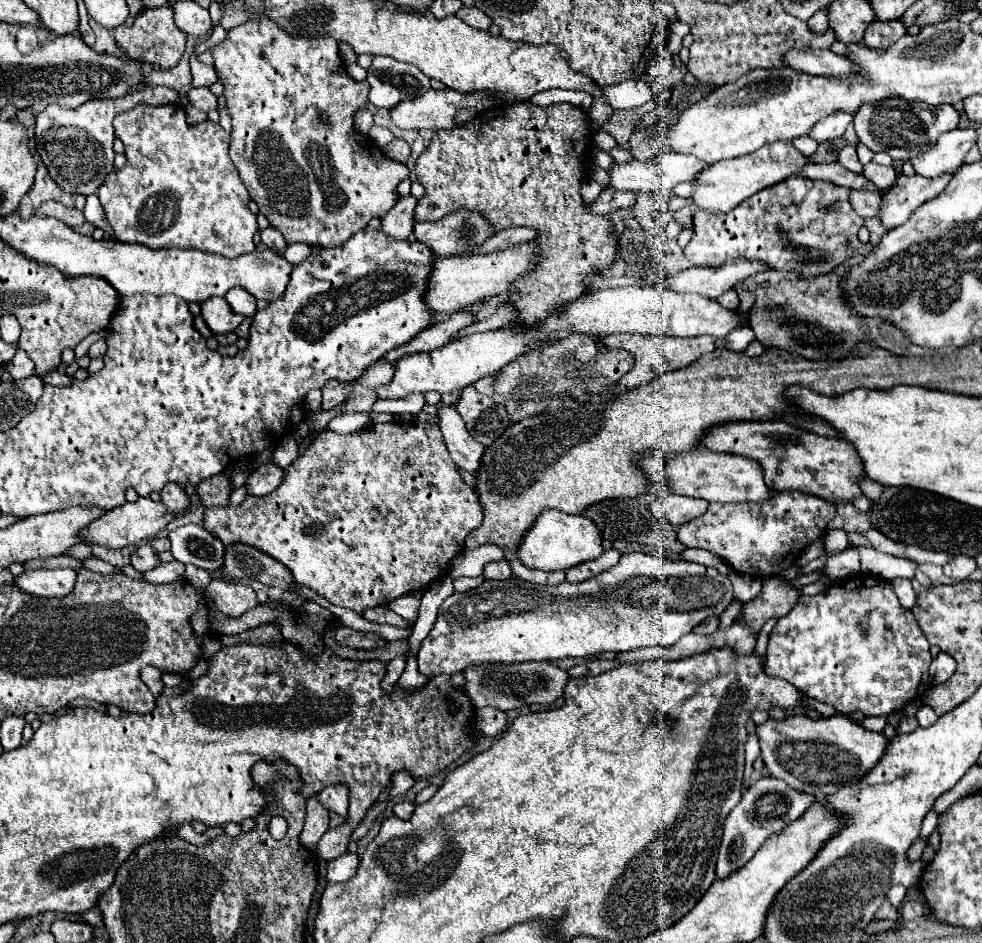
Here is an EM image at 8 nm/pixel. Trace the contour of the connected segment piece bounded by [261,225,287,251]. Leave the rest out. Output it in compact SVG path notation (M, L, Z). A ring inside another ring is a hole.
M267 227L265 231L261 231L261 241L267 245L267 247L277 247L277 249L285 249L285 239L283 239L283 235L275 229L275 227Z

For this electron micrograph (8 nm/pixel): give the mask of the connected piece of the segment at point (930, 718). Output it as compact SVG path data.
M923 705L917 711L917 721L919 721L919 727L931 727L937 721L937 715L935 715L935 711L929 705Z

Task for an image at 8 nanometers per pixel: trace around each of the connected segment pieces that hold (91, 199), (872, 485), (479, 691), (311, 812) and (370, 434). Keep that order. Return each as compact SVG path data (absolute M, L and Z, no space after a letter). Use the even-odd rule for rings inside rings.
M89 195L87 197L87 205L85 205L85 211L83 213L85 213L85 219L91 225L103 229L105 233L111 233L111 225L105 219L105 209L103 209L103 205L101 205L101 201L99 201L97 195Z
M863 479L863 481L861 481L861 491L863 491L863 495L869 497L869 499L881 497L881 487L883 487L883 485L879 485L879 483L875 483L875 481L869 481L869 479Z
M523 661L515 665L469 665L463 671L465 677L465 691L471 695L473 705L479 707L497 707L503 711L517 709L521 705L547 705L555 699L563 697L563 689L569 681L569 673L557 667L551 661Z
M311 797L307 801L307 817L301 833L301 843L307 849L315 851L317 841L323 837L327 829L329 829L329 811L323 805L317 805L317 797Z
M373 423L365 429L359 429L349 435L341 435L335 431L321 431L321 435L313 441L313 445L305 451L305 455L297 457L283 471L283 481L273 493L269 493L265 497L249 495L237 507L207 507L205 529L209 529L213 535L217 535L225 545L245 543L245 545L251 545L251 547L271 555L273 559L283 563L293 573L293 579L297 583L311 587L317 595L325 597L329 603L333 603L337 607L345 607L345 609L351 609L351 611L363 615L363 611L367 607L389 605L393 599L407 595L407 593L423 591L423 589L427 589L427 585L431 581L443 577L449 569L451 559L461 549L465 537L473 529L477 529L481 525L481 521L483 521L483 509L477 499L477 493L463 483L457 463L449 457L449 451L445 447L439 425L435 425L435 423L433 425L431 423Z

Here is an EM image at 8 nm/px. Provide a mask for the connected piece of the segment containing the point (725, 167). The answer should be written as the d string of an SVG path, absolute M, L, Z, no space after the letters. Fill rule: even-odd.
M783 141L763 145L761 149L749 153L749 155L717 161L709 169L705 169L705 173L701 173L699 181L695 183L695 193L691 195L693 205L701 207L701 209L711 209L711 211L729 211L729 209L733 209L733 205L739 205L745 197L751 197L753 193L757 193L769 185L775 185L793 175L799 175L799 171L807 163L809 163L807 155L803 155L791 143L783 143Z

